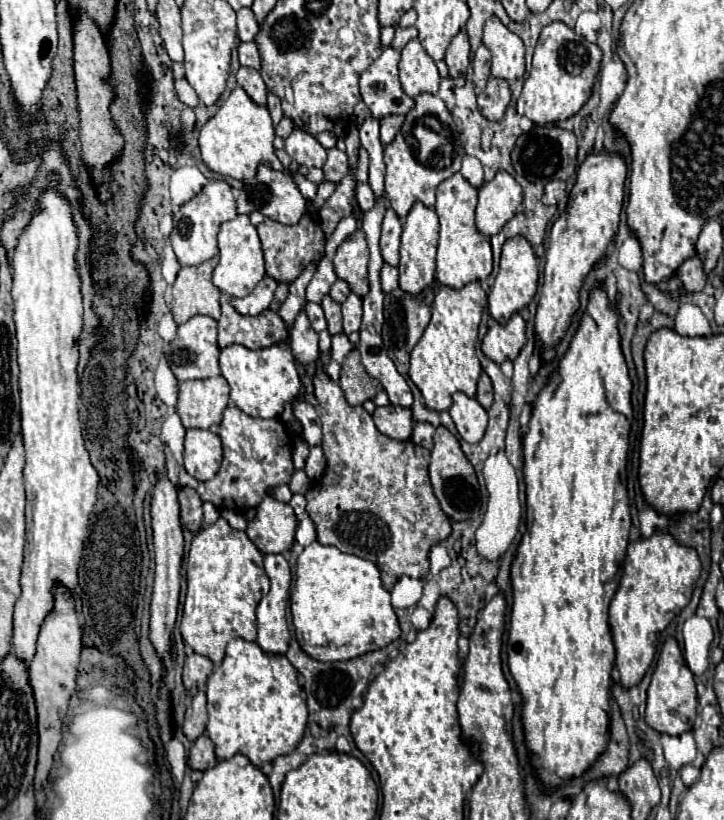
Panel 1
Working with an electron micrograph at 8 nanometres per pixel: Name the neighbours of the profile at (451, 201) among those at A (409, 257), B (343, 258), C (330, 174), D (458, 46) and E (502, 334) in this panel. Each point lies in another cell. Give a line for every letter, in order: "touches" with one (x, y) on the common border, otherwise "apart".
A: touches (437, 243)
B: apart
C: apart
D: apart
E: apart

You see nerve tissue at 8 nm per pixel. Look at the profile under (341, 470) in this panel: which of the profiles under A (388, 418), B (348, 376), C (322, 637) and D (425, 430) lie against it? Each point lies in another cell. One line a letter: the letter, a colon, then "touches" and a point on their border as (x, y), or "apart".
A: touches (386, 435)
B: touches (345, 396)
C: touches (359, 557)
D: touches (419, 445)

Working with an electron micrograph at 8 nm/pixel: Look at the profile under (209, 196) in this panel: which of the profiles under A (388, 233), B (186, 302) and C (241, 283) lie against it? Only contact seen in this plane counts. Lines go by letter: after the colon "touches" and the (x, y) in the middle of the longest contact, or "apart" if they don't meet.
A: apart
B: touches (200, 263)
C: touches (219, 230)

